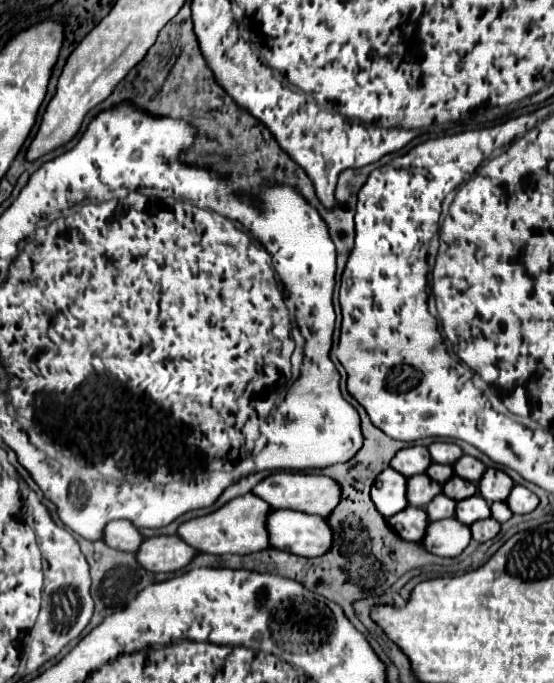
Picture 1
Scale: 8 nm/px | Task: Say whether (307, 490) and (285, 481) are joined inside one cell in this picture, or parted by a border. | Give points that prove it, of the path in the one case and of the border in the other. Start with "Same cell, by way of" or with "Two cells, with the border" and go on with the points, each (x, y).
Same cell, by way of (296, 484)

